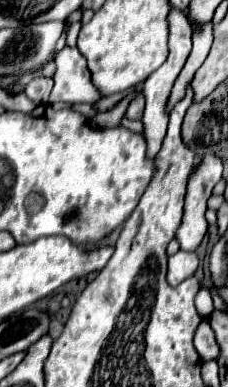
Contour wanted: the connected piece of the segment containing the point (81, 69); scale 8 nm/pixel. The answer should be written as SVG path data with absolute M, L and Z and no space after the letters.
M65 46L57 58L55 58L55 86L51 92L51 98L59 98L59 102L87 102L93 104L99 100L97 88L91 84L91 74L87 68L87 62L83 60L81 52L77 48Z

